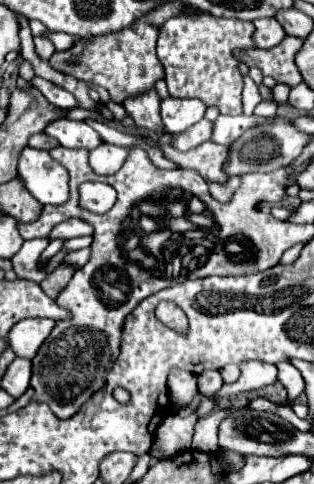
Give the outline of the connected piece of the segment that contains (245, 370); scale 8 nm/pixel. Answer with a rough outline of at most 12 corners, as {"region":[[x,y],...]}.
{"region":[[265,362],[241,364],[241,378],[224,384],[217,396],[259,390],[277,380]]}

